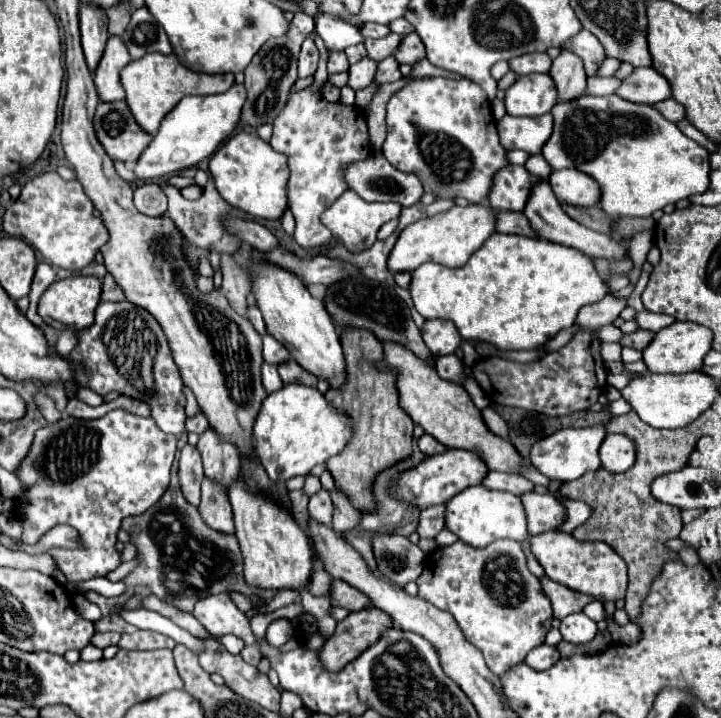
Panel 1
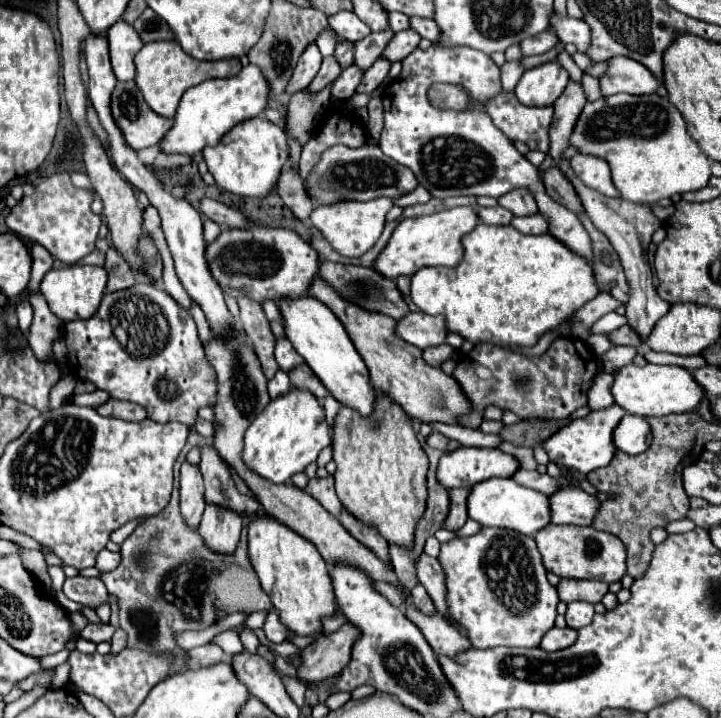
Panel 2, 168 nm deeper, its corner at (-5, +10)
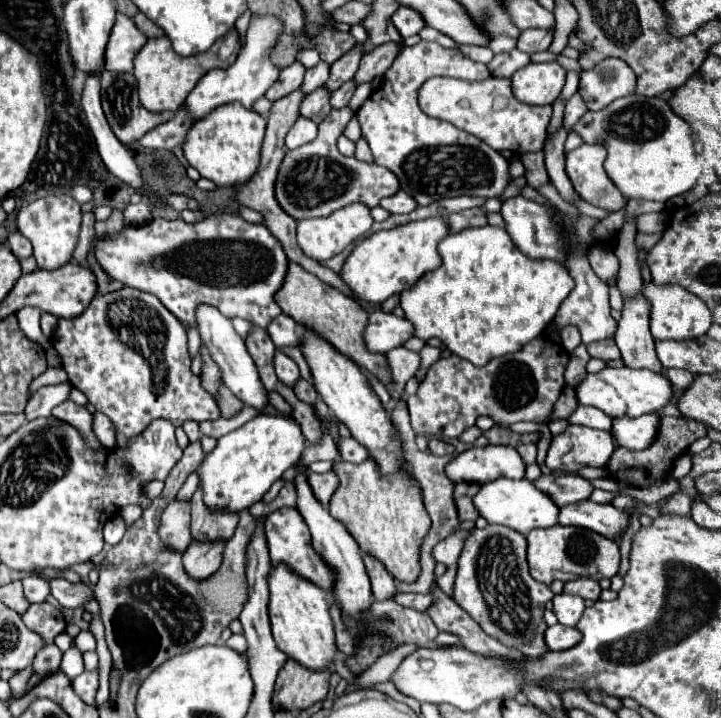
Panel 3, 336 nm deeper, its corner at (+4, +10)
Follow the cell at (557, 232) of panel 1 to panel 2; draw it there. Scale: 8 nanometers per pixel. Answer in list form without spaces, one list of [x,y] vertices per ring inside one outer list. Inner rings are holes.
[[[537,212],[533,216],[517,216],[511,224],[523,234],[545,234],[547,226],[549,226],[547,218],[541,212]]]

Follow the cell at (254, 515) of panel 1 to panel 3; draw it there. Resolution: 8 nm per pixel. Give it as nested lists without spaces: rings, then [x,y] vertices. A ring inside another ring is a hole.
[[[282,564],[272,568],[268,584],[270,584],[270,622],[278,650],[282,650],[288,658],[296,660],[300,666],[308,670],[318,672],[330,668],[336,656],[336,640],[334,640],[334,624],[328,612],[328,594],[322,588],[310,584],[308,580],[294,576],[294,572],[290,572]]]

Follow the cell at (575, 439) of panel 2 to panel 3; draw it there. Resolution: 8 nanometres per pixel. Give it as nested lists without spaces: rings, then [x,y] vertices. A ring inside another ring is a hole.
[[[568,426],[564,434],[552,438],[546,466],[562,472],[578,472],[584,466],[604,468],[614,450],[614,438],[608,432],[586,426]]]

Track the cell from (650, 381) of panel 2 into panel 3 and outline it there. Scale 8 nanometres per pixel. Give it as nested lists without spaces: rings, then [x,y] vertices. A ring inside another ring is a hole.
[[[602,368],[596,374],[588,374],[576,386],[576,400],[582,406],[600,408],[610,418],[638,418],[642,414],[654,414],[670,400],[672,388],[664,374],[656,374],[650,370],[632,370],[632,368]]]

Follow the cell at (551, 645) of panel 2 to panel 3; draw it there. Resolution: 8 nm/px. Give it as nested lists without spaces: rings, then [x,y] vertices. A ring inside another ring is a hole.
[[[556,624],[546,630],[546,644],[550,650],[562,652],[562,650],[576,646],[580,640],[582,640],[582,634],[578,628],[568,628],[568,626]]]

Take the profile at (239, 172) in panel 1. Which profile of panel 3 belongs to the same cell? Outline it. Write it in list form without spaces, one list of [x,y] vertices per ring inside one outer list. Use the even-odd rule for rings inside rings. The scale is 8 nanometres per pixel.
[[[224,104],[192,124],[182,144],[184,158],[202,178],[216,182],[218,186],[234,186],[250,180],[258,168],[260,148],[266,132],[266,118],[254,110],[242,108],[242,104]]]

